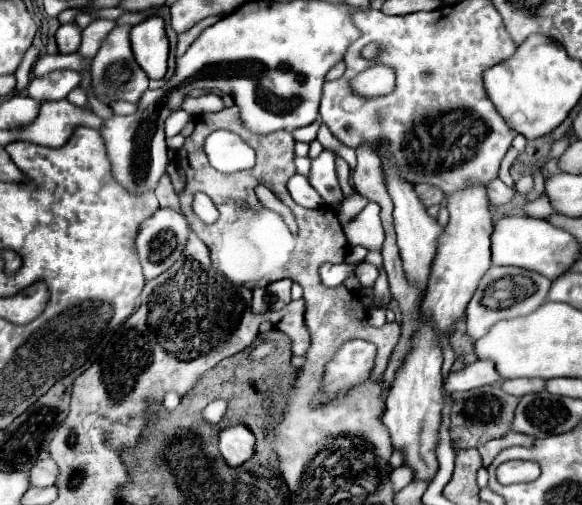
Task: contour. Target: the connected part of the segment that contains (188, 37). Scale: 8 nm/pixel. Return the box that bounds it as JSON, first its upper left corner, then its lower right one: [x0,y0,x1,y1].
[176,16,221,58]

